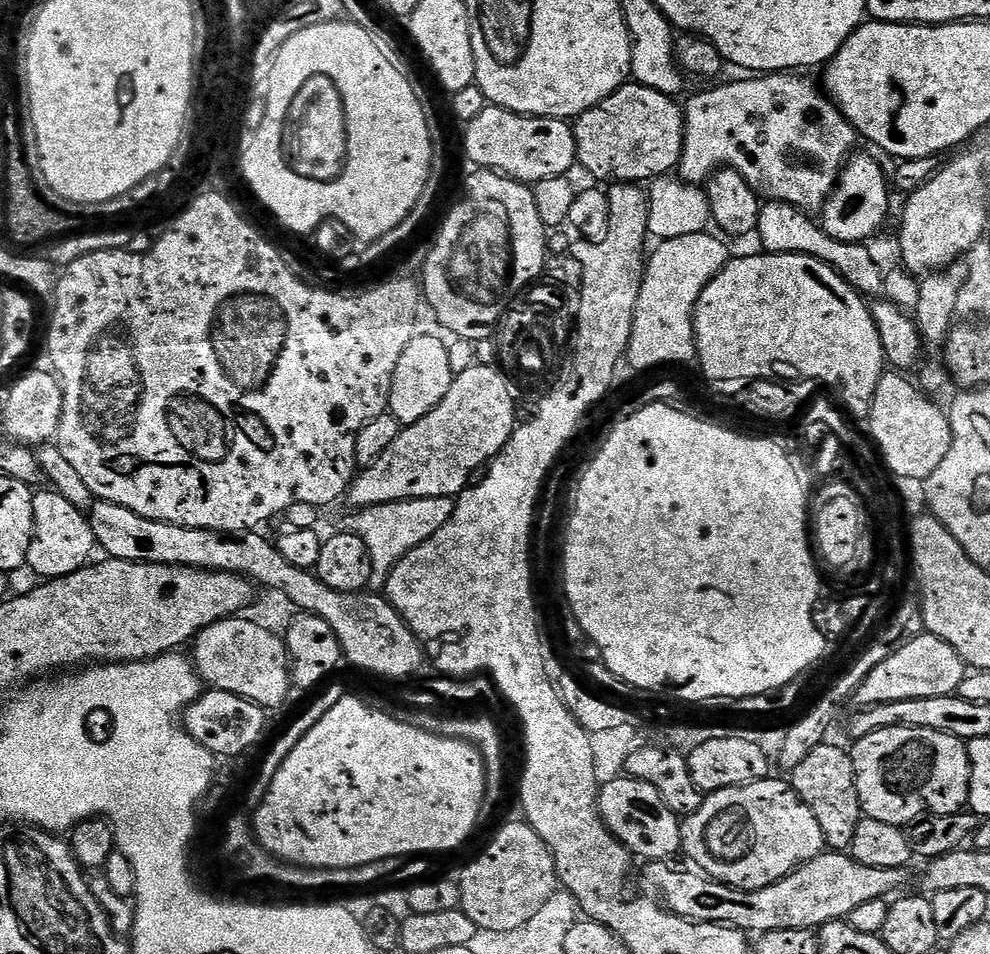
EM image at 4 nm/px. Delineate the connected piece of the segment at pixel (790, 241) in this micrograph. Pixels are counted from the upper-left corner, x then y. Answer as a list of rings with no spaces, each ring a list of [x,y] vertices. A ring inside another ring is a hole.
[[[777,200],[763,203],[759,212],[756,236],[760,238],[761,248],[767,255],[778,253],[802,253],[815,256],[826,265],[830,265],[840,273],[845,281],[861,295],[874,298],[881,295],[884,290],[884,270],[879,267],[868,246],[858,243],[843,243],[830,238],[823,227],[809,217],[803,209],[796,208],[790,203]]]

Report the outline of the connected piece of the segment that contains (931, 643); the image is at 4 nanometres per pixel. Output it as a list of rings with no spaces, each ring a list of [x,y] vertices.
[[[921,634],[906,642],[897,653],[871,670],[865,681],[858,686],[854,700],[860,708],[871,704],[902,702],[910,698],[938,698],[956,693],[966,674],[964,659],[946,642],[937,636]]]

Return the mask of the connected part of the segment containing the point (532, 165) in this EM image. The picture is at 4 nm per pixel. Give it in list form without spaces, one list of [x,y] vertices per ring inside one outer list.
[[[489,106],[474,118],[464,129],[464,152],[468,160],[480,170],[499,172],[502,176],[509,176],[521,184],[534,186],[539,180],[568,176],[571,168],[577,167],[576,158],[576,133],[573,125],[564,118],[550,116],[523,116],[505,108]]]

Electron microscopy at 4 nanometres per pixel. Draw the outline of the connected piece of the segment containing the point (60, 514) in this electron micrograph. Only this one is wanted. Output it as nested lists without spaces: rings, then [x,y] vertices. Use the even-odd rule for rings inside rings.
[[[51,490],[37,491],[32,501],[34,502],[34,526],[27,567],[33,568],[45,581],[69,576],[85,567],[93,559],[92,551],[95,553],[98,548],[92,523],[89,522],[87,515],[76,508],[74,502],[66,502],[62,494]]]

